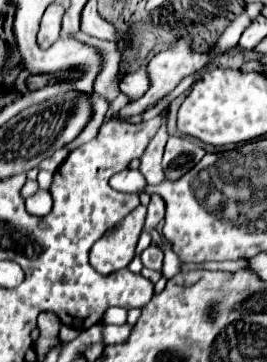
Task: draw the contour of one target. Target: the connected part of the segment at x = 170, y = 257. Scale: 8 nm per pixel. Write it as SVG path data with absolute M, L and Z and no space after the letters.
M160 248L164 254L162 275L169 280L181 271L181 262L171 248Z

